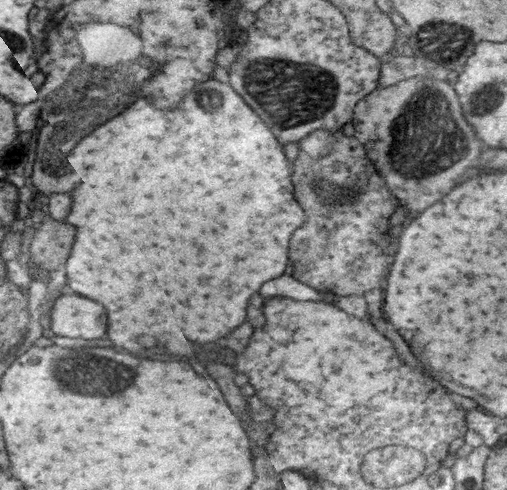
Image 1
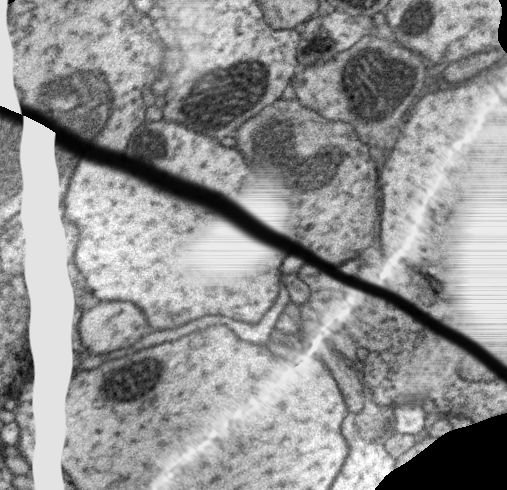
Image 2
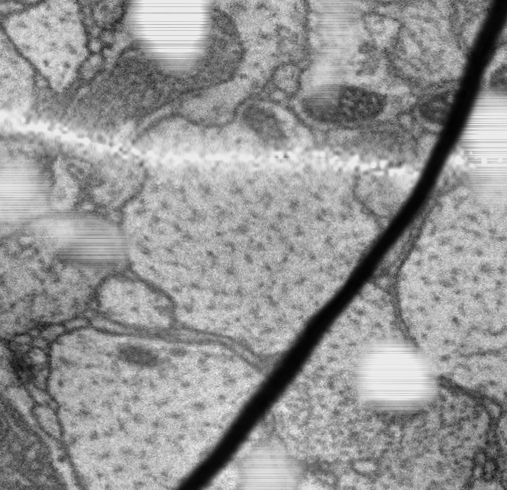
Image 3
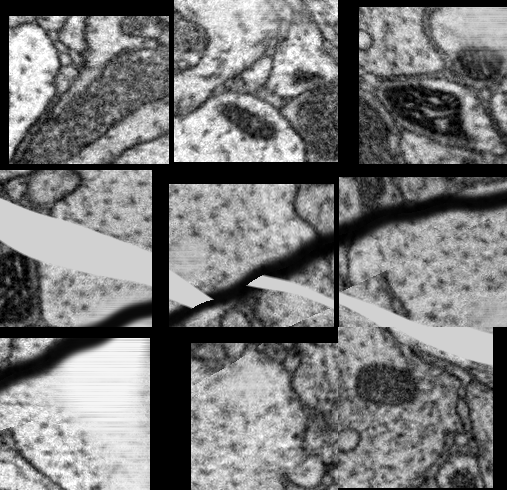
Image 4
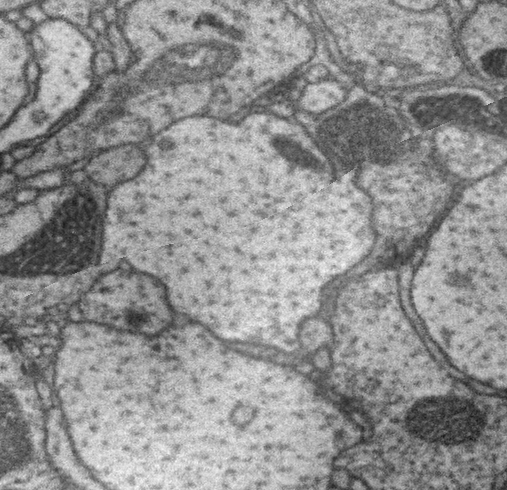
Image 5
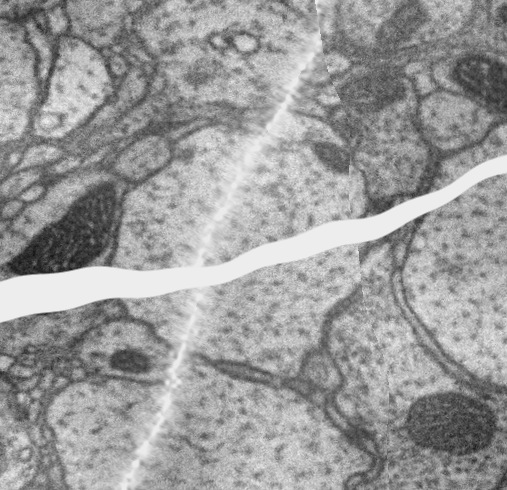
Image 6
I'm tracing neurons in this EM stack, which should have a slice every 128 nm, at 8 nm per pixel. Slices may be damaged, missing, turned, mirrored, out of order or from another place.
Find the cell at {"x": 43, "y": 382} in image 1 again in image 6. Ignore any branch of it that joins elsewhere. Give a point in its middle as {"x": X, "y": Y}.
{"x": 179, "y": 450}

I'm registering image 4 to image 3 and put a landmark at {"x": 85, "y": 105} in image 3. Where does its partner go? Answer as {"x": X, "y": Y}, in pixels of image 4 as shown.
{"x": 50, "y": 122}

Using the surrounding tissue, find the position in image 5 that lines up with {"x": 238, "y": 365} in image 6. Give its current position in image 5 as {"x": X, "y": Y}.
{"x": 242, "y": 345}

